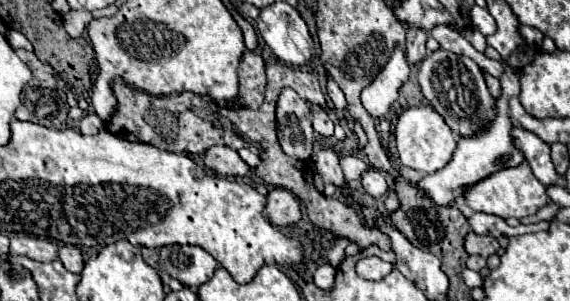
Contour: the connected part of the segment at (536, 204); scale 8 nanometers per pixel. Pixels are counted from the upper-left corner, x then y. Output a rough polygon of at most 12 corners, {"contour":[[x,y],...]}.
{"contour":[[524,161],[476,183],[454,205],[522,219],[548,205]]}

